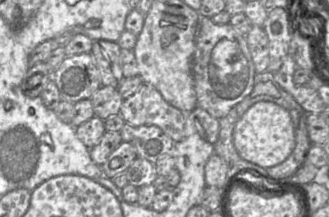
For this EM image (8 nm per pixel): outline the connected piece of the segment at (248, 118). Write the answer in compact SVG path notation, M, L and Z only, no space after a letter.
M261 101L248 108L233 129L233 144L239 156L261 167L273 167L288 158L296 145L295 128L289 112L280 105Z

